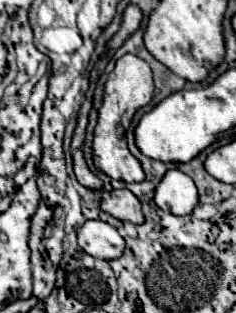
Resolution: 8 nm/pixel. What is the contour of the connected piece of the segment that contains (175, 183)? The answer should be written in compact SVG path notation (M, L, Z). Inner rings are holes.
M169 169L155 189L155 203L173 215L189 215L197 205L197 187L179 169Z

